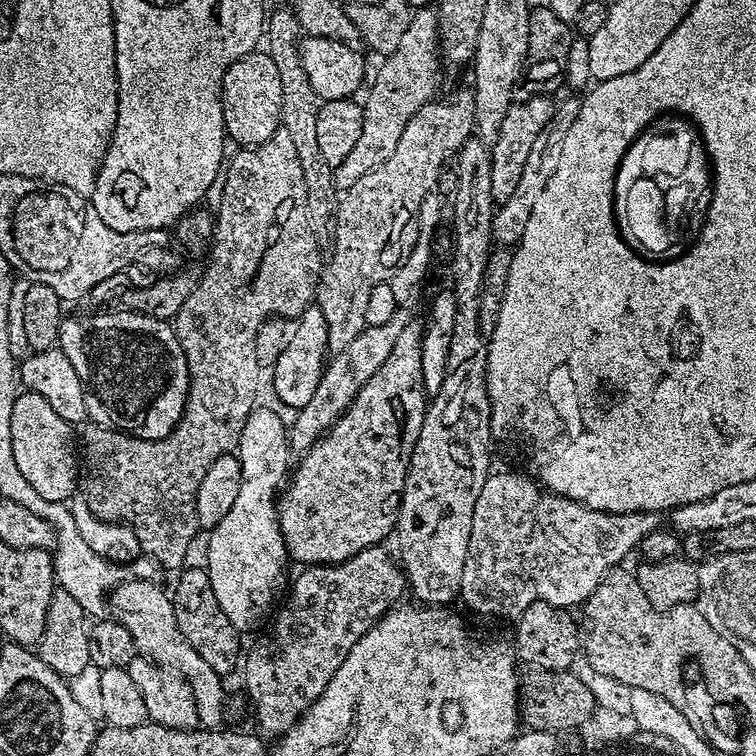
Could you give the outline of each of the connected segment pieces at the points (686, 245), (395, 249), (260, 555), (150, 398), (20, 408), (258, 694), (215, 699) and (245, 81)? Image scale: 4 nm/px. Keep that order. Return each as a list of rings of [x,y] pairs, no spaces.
[[[660,108],[660,112],[652,112],[648,116],[648,126],[632,132],[632,140],[624,144],[624,152],[618,166],[612,171],[612,196],[608,196],[608,212],[612,212],[612,232],[616,232],[616,240],[628,248],[628,256],[632,260],[640,260],[640,264],[652,264],[652,268],[668,268],[668,264],[680,264],[680,260],[688,260],[696,248],[700,248],[700,240],[704,240],[704,228],[708,228],[708,220],[712,220],[712,204],[716,204],[716,175],[712,148],[708,148],[708,136],[704,136],[704,128],[700,128],[700,120],[692,116],[692,112],[684,112],[684,108]]]
[[[471,89],[458,90],[452,93],[448,99],[442,96],[434,98],[417,108],[416,113],[410,118],[410,122],[406,122],[406,126],[402,130],[402,138],[398,138],[398,146],[394,146],[394,154],[390,154],[378,166],[374,166],[374,170],[370,170],[370,174],[362,174],[362,178],[358,178],[358,182],[354,182],[354,186],[343,189],[342,195],[339,197],[336,205],[336,218],[330,228],[330,237],[332,236],[332,257],[327,257],[324,270],[320,274],[320,285],[316,288],[315,307],[322,310],[322,314],[326,318],[326,334],[328,335],[328,351],[335,354],[340,352],[344,347],[353,342],[354,338],[362,334],[366,325],[366,302],[370,299],[370,294],[374,291],[374,286],[391,281],[393,274],[397,268],[403,264],[404,259],[410,254],[410,250],[414,250],[414,242],[418,242],[418,230],[421,221],[421,204],[427,196],[435,189],[438,182],[439,171],[442,170],[444,164],[449,163],[459,152],[467,140],[473,135],[476,127],[476,119],[474,118],[474,98]]]
[[[263,406],[253,408],[246,418],[246,426],[242,426],[238,449],[242,486],[238,486],[234,506],[230,506],[222,522],[218,522],[218,526],[207,533],[206,571],[210,586],[214,586],[214,594],[218,597],[222,612],[241,634],[247,634],[251,628],[263,622],[264,615],[277,607],[286,588],[284,575],[288,572],[290,557],[280,529],[278,497],[290,472],[288,454],[290,445],[286,420],[284,424],[278,413]]]
[[[100,312],[96,317],[65,315],[60,327],[58,347],[70,358],[74,370],[84,383],[88,420],[103,428],[115,428],[143,440],[166,438],[176,429],[188,401],[188,363],[186,354],[169,321],[143,312]]]
[[[27,390],[21,391],[14,402],[14,410],[10,414],[10,442],[14,446],[14,462],[18,462],[18,470],[22,470],[26,482],[42,494],[47,500],[62,500],[65,502],[73,499],[72,491],[76,488],[76,468],[78,472],[78,440],[72,437],[73,425],[66,423],[54,411],[54,406],[36,394]]]
[[[384,546],[363,548],[358,554],[337,564],[313,564],[300,570],[293,584],[291,581],[288,601],[286,596],[284,609],[282,604],[275,613],[277,616],[272,629],[249,652],[247,649],[242,660],[244,688],[252,699],[252,708],[256,711],[261,733],[269,732],[272,738],[279,738],[289,732],[299,722],[304,711],[319,698],[322,690],[326,690],[338,666],[346,662],[346,654],[354,650],[354,642],[358,642],[362,634],[369,632],[388,611],[401,603],[400,595],[406,592],[406,577],[393,553],[391,556],[386,549]]]
[[[128,578],[121,581],[110,594],[110,606],[114,608],[117,620],[130,631],[137,651],[148,659],[179,671],[191,685],[196,700],[196,713],[200,724],[208,730],[221,727],[226,714],[226,694],[222,686],[221,673],[213,668],[194,650],[178,627],[177,615],[174,614],[172,599],[164,592],[159,583],[150,580]]]
[[[257,50],[238,58],[224,71],[224,80],[220,84],[220,101],[222,102],[222,118],[224,130],[229,141],[236,146],[255,148],[257,144],[266,142],[275,132],[282,127],[282,89],[281,77],[274,61],[268,56],[267,51]]]

